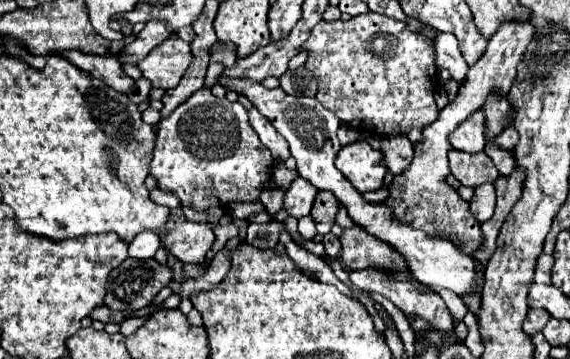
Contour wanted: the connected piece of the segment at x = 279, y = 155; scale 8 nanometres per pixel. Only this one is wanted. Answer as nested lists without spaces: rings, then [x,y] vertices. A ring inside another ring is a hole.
[[[252,107],[248,111],[248,115],[250,115],[250,125],[258,133],[260,141],[272,151],[274,159],[286,161],[290,157],[290,151],[288,151],[288,143],[282,139],[282,135],[278,135],[278,131],[274,131],[274,127],[268,123],[268,119],[264,119],[264,115],[258,113],[256,107]]]

